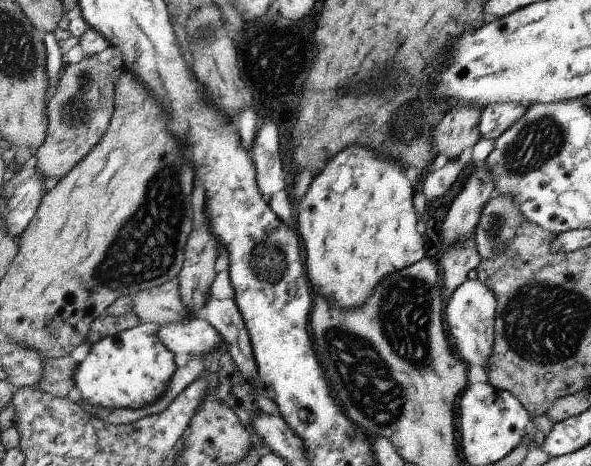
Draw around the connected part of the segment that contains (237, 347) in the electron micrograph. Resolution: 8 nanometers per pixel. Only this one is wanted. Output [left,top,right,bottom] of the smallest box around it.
[196,295,260,387]

